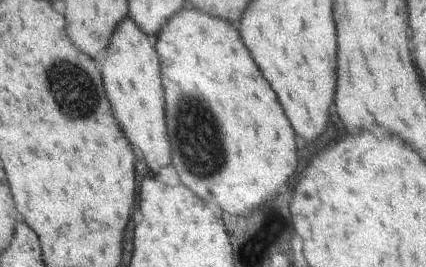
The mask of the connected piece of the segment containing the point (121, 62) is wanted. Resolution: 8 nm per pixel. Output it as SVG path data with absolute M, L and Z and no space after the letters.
M124 17L121 23L118 23L115 28L114 34L111 36L110 43L107 44L106 49L106 61L101 69L104 76L104 84L109 96L110 103L112 104L114 116L120 116L120 124L124 124L124 128L128 128L128 136L132 136L132 144L136 144L136 148L142 150L142 156L146 158L146 162L150 164L152 170L160 170L164 168L166 164L170 164L170 146L168 146L168 136L166 136L166 120L164 120L164 112L166 112L166 101L163 97L163 79L162 79L162 65L159 63L159 53L155 48L153 39L148 36L135 20L132 20L132 17Z

